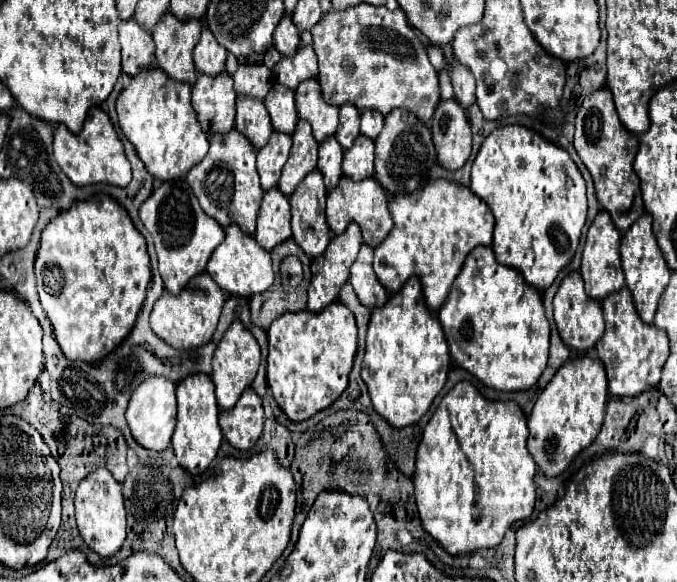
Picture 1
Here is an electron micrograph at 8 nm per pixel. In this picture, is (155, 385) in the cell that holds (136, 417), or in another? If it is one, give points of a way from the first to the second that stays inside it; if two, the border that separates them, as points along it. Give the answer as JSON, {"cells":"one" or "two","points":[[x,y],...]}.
{"cells":"one","points":[[145,402]]}

